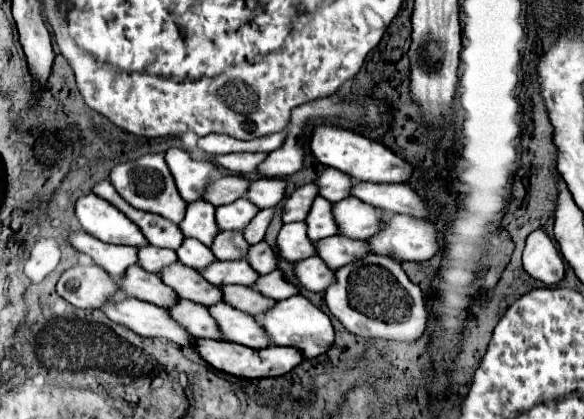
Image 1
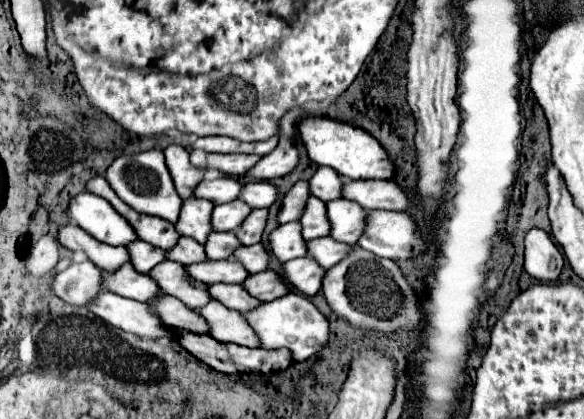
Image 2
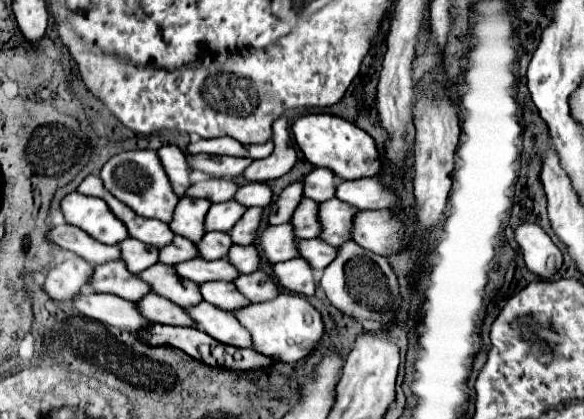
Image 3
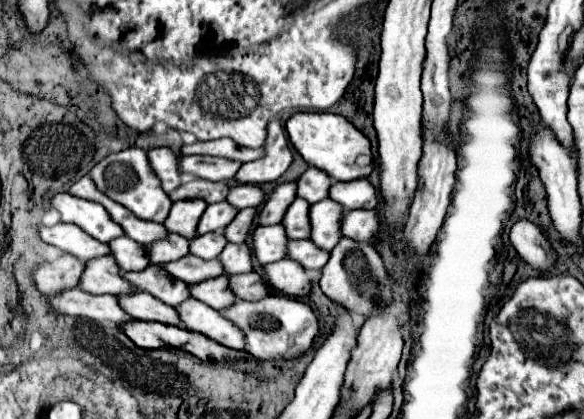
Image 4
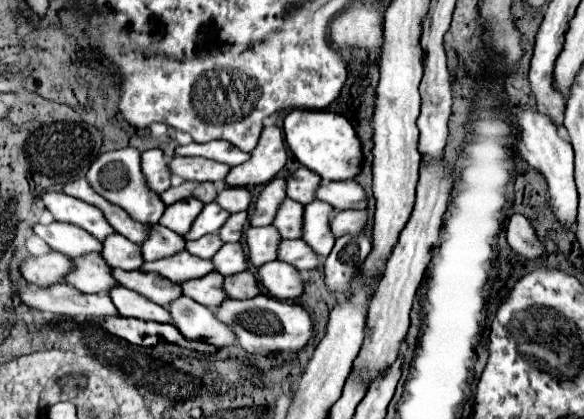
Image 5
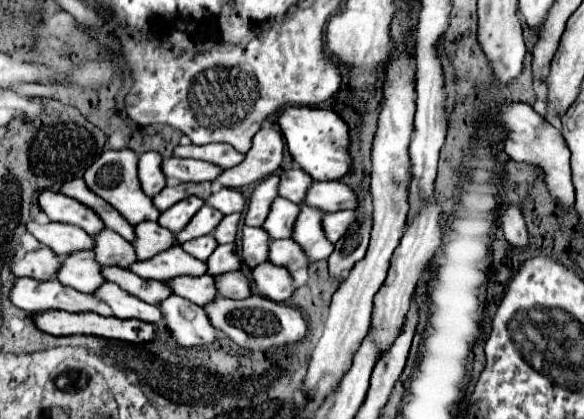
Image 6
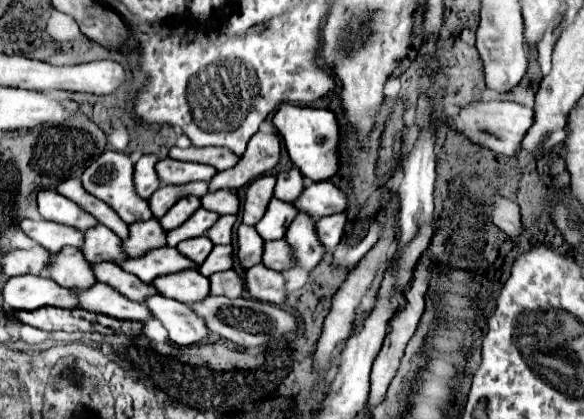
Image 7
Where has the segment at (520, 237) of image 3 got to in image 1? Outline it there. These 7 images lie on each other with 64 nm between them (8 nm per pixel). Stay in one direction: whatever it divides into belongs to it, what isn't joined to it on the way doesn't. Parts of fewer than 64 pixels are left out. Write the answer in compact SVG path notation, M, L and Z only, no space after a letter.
M536 230L526 238L524 270L546 286L556 286L564 278L564 260L544 230Z

